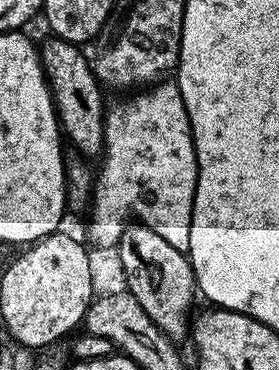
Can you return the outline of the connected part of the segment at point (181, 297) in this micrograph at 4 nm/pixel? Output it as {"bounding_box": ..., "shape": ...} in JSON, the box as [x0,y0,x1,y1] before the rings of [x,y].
{"bounding_box":[118,222,198,342],"shape":[[[139,222],[129,223],[125,227],[118,245],[119,252],[120,268],[124,271],[123,287],[138,298],[138,306],[150,314],[150,322],[154,322],[154,326],[164,332],[169,340],[179,342],[183,336],[185,339],[190,332],[192,303],[198,300],[192,261],[185,253],[174,250],[166,238],[154,234],[154,230]]]}

